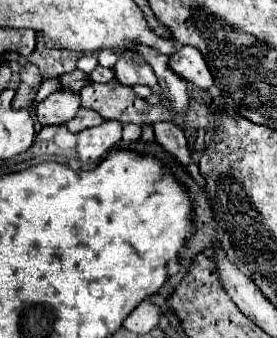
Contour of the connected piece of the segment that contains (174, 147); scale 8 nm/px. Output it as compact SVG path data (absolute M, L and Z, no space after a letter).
M155 122L155 124L153 124L153 130L155 130L157 142L159 142L165 150L169 150L183 166L187 166L189 174L203 186L205 180L201 178L197 164L193 164L193 160L189 158L187 138L185 138L183 130L181 130L177 124L173 124L173 122Z

